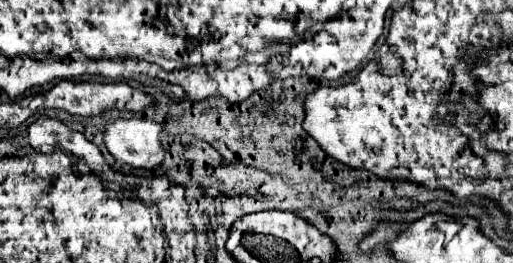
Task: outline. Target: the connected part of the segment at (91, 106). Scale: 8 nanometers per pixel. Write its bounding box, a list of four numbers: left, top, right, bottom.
[43,81,151,117]

